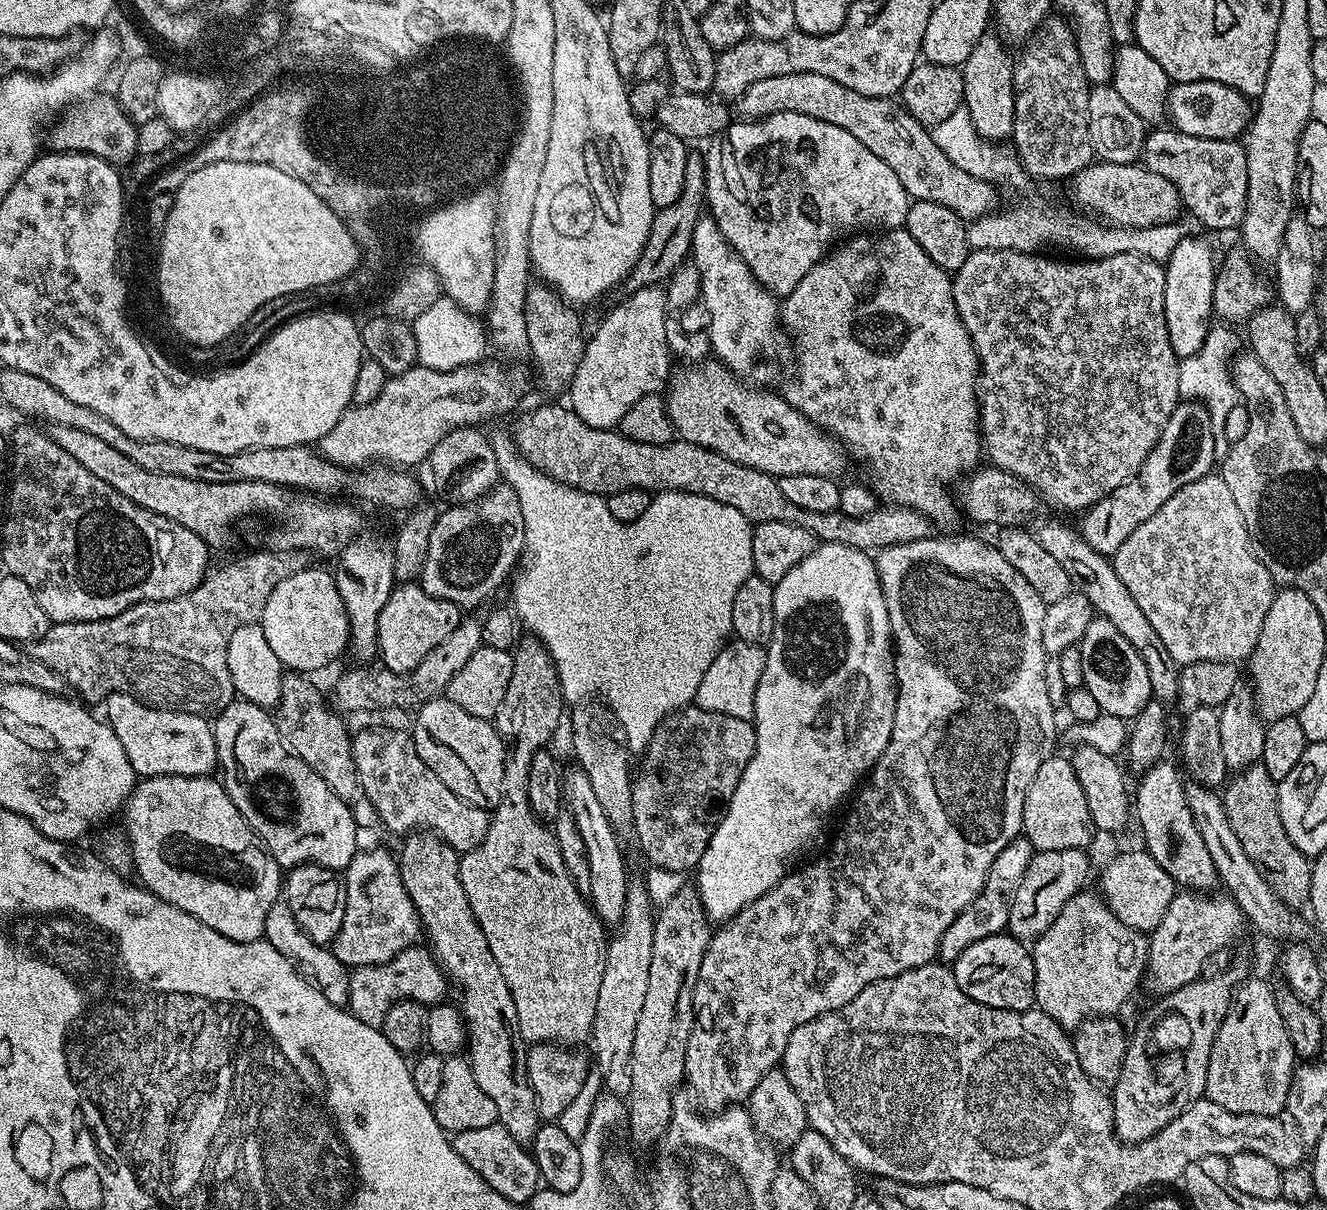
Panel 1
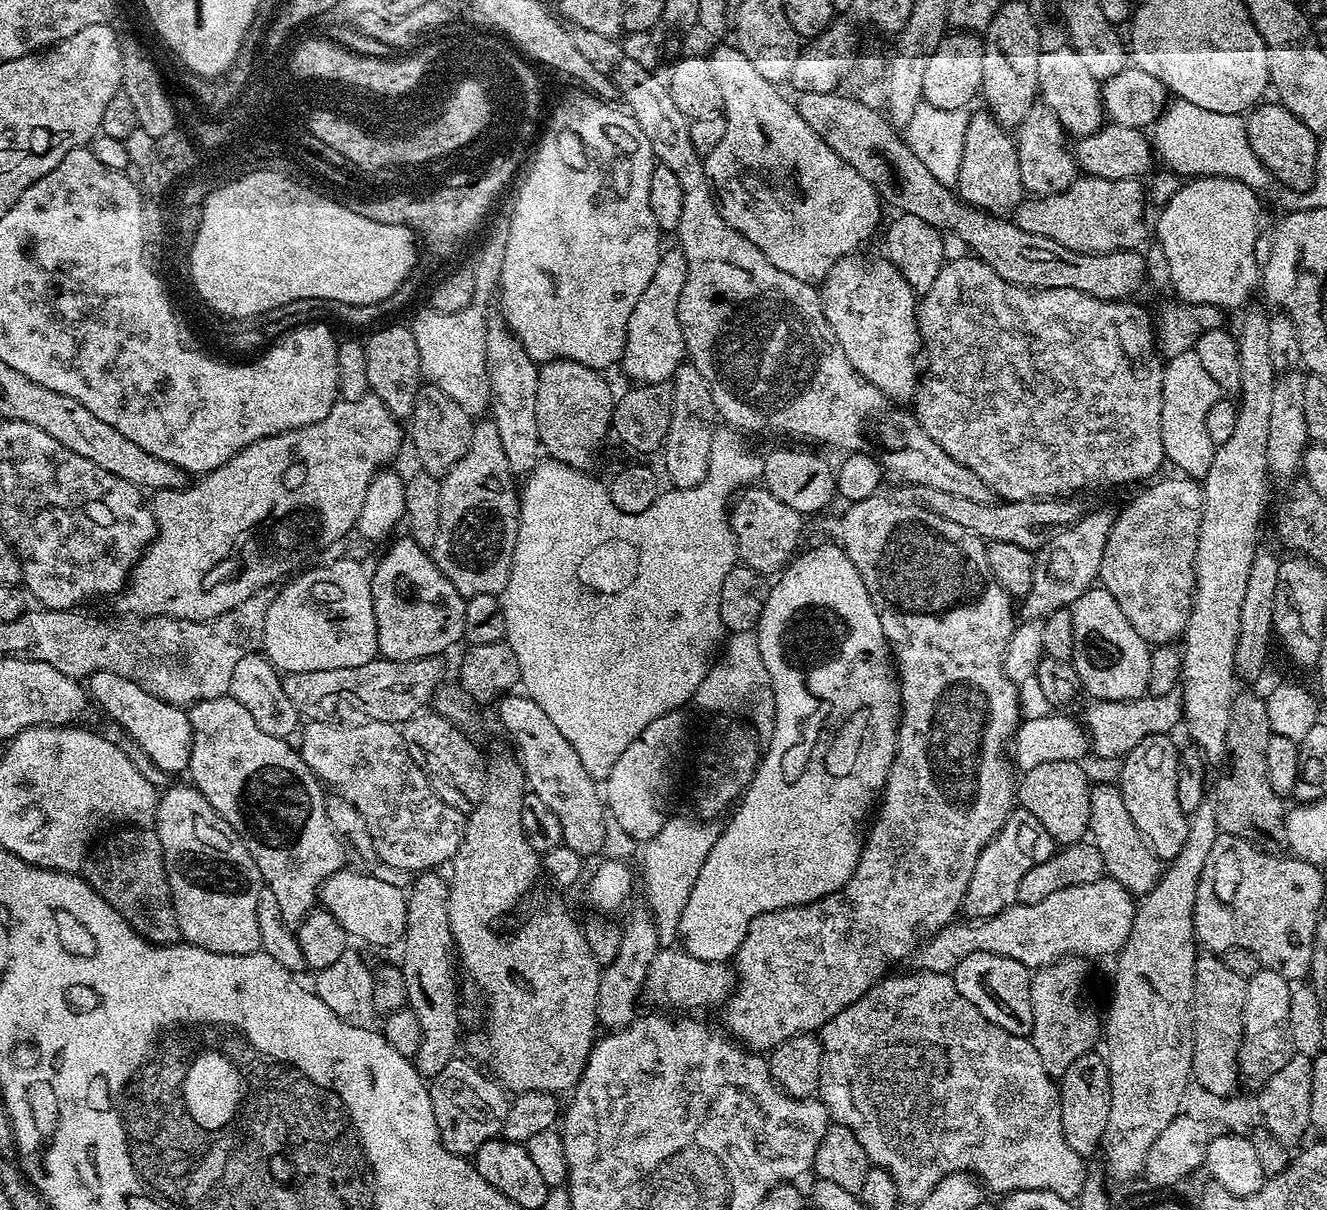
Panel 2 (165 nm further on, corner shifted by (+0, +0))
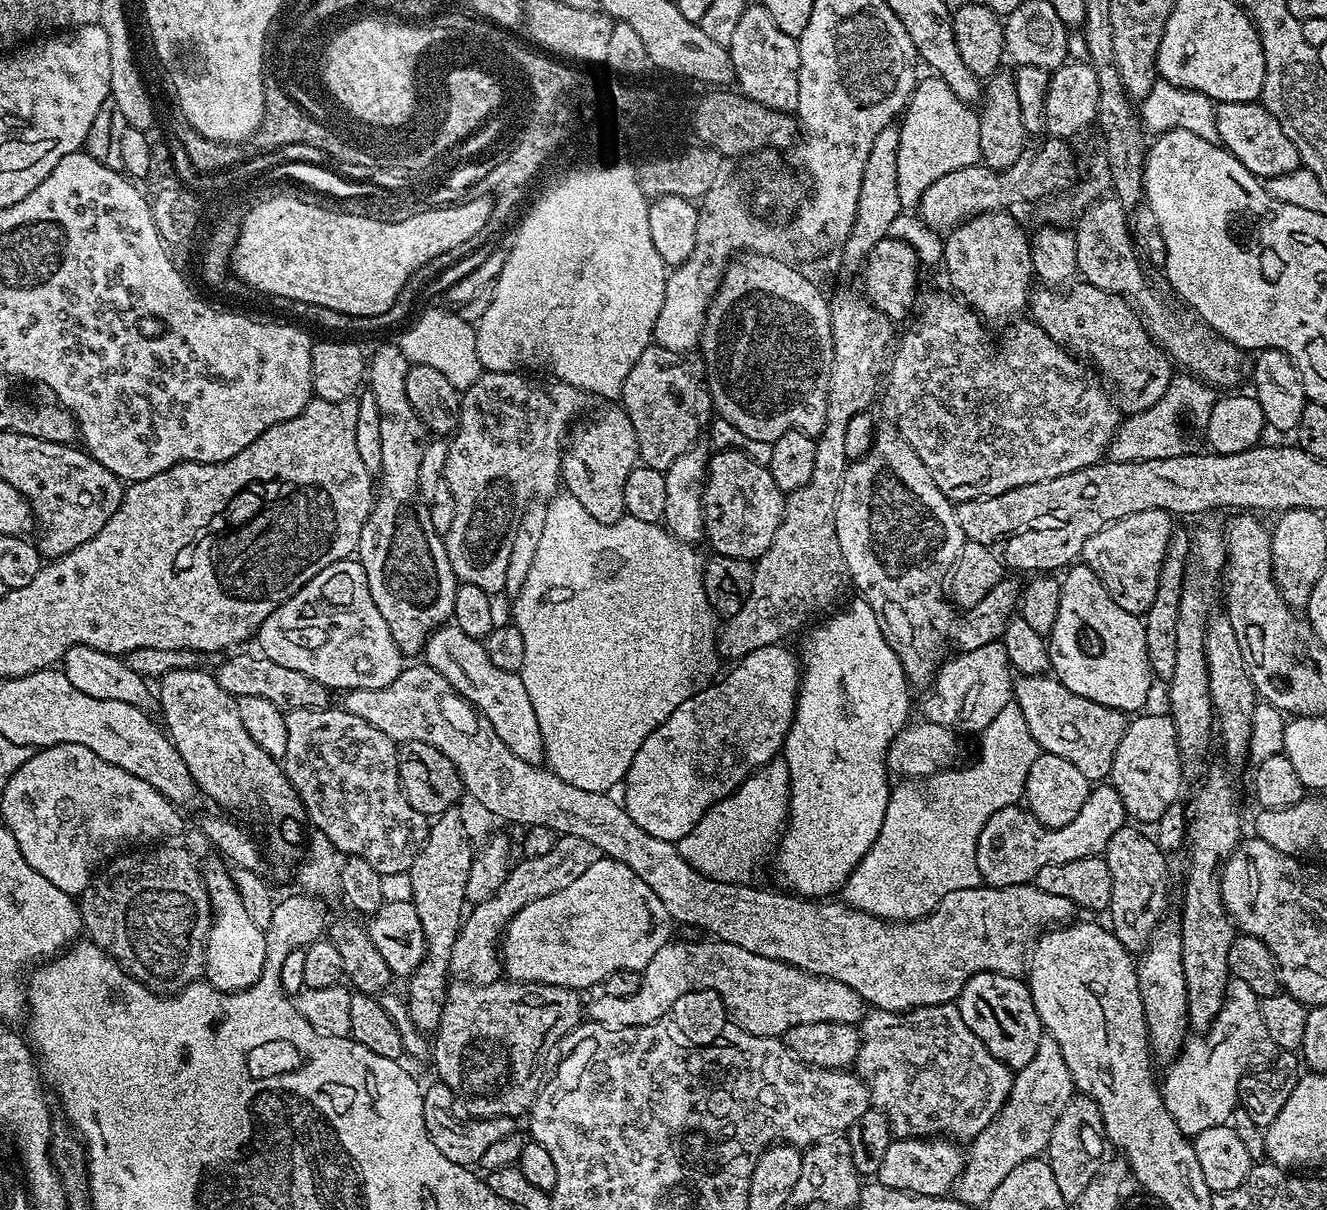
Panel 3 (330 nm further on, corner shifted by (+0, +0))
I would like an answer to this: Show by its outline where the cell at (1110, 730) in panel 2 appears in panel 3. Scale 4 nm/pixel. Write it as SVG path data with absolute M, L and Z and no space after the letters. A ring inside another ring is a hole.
M1052 674L1020 676L1014 684L1014 702L1022 710L1026 730L1030 730L1041 752L1066 758L1090 782L1104 782L1111 777L1114 750L1118 750L1118 742L1122 742L1122 734L1128 729L1129 717L1125 713L1066 690Z

